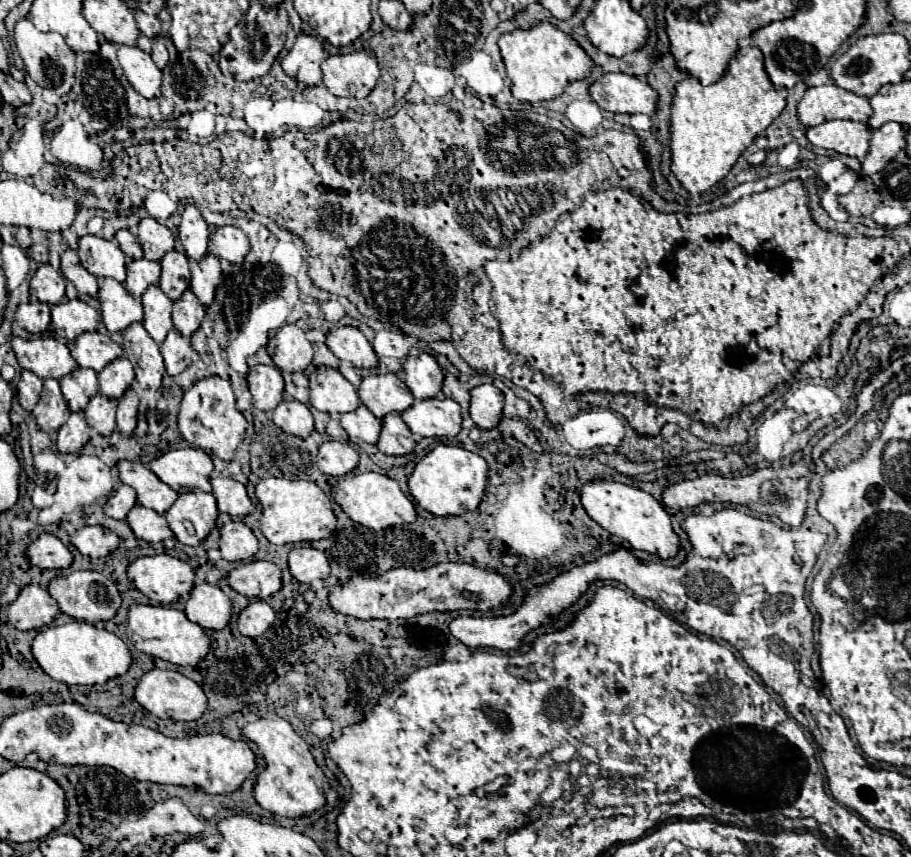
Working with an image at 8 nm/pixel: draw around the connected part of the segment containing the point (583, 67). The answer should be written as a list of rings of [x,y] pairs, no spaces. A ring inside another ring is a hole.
[[[540,21],[530,29],[514,29],[504,33],[498,41],[508,79],[512,81],[512,95],[518,101],[548,101],[562,93],[564,85],[574,79],[584,79],[590,75],[592,59],[578,47],[578,43],[562,33],[552,23]]]

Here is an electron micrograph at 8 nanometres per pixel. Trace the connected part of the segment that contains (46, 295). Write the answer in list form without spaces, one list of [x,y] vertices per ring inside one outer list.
[[[50,263],[38,267],[38,271],[30,279],[30,295],[42,303],[54,305],[60,303],[64,295],[64,277],[52,269]]]

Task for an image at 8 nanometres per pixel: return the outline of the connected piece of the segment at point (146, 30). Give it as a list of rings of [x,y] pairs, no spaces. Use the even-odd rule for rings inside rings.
[[[136,9],[134,11],[134,17],[136,17],[136,23],[138,23],[138,29],[146,35],[146,37],[156,37],[156,35],[162,35],[162,29],[160,29],[160,19],[156,15],[146,15],[144,11]]]

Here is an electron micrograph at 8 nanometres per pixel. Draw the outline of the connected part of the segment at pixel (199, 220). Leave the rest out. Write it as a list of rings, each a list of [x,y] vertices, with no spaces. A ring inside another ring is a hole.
[[[186,205],[182,213],[182,223],[178,227],[178,237],[192,259],[202,259],[208,247],[208,225],[194,205]]]

